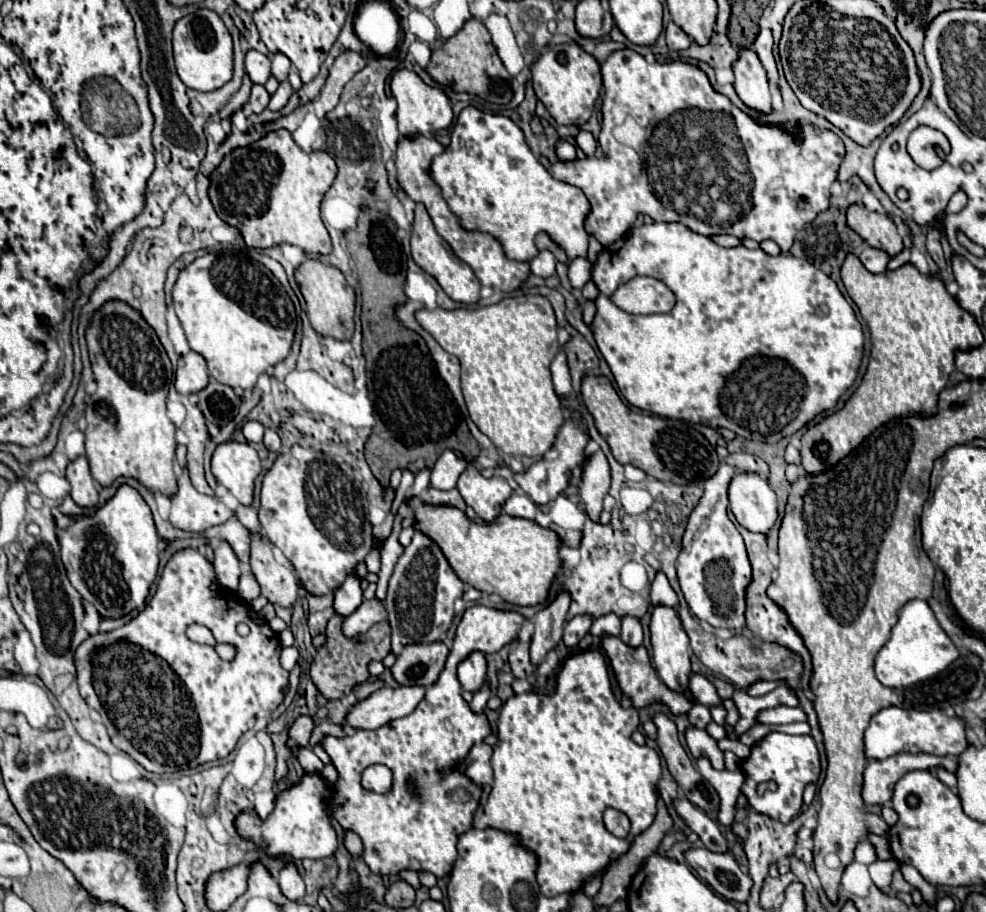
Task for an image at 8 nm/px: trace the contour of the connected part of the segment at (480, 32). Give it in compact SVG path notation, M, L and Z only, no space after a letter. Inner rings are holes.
M474 17L468 19L456 35L442 41L442 45L432 51L426 71L440 85L448 85L454 91L474 93L490 103L496 103L496 105L506 105L512 99L510 75L506 73L506 67L502 65L492 41L490 41L488 29L484 27L484 23L480 23Z

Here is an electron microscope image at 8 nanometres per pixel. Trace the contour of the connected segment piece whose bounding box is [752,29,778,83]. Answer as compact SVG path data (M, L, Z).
M760 29L760 33L756 35L754 43L752 43L752 49L758 53L766 73L768 73L768 79L770 81L778 81L778 69L776 69L776 61L774 61L774 55L772 55L772 33L770 29Z

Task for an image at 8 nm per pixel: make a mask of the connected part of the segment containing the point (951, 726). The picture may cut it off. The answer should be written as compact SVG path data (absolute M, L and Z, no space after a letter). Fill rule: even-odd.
M888 707L870 719L864 737L864 753L868 759L888 759L898 753L928 753L938 757L960 755L968 747L964 735L964 723L958 717L950 717L942 711L916 711Z

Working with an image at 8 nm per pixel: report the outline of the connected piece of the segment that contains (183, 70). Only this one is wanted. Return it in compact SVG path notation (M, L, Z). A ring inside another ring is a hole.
M196 9L176 21L172 33L174 61L180 79L196 91L214 91L232 77L232 37L218 17L210 9Z

